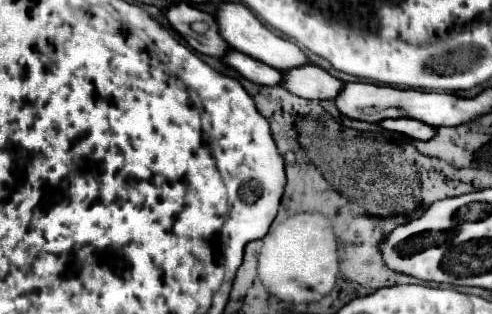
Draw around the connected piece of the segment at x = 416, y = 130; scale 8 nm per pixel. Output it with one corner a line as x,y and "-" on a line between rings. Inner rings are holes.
386,119
380,125
388,131
396,131
396,133
408,135
412,139
420,139
420,141
432,139
432,135
436,135
436,129
432,129
426,123
420,123
416,119

